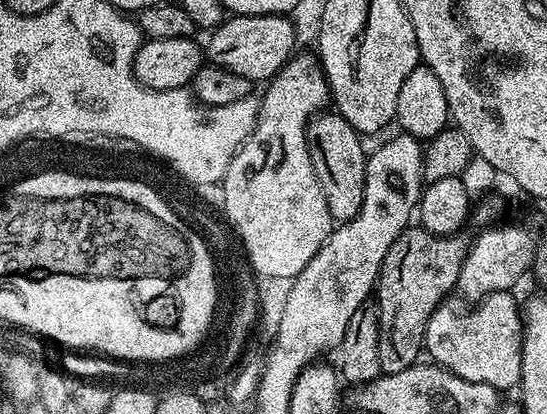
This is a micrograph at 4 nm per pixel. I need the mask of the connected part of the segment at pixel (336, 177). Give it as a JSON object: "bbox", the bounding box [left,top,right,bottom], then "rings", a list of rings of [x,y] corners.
{"bbox":[308,112,366,224],"rings":[[[321,112],[308,124],[308,151],[314,164],[314,176],[318,176],[322,196],[326,196],[326,208],[336,224],[354,220],[362,208],[366,149],[360,142],[363,142],[361,135],[343,116],[335,112]]]}

